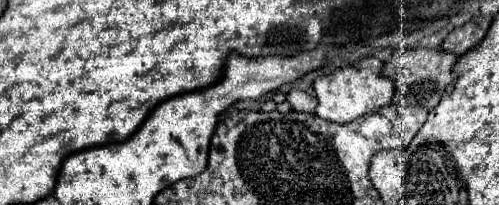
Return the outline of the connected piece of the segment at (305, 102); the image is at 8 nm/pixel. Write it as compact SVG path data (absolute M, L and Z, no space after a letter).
M290 89L286 93L286 101L290 103L290 107L294 111L314 113L314 109L316 109L316 97L312 93L306 93L306 91L300 91L300 89Z

